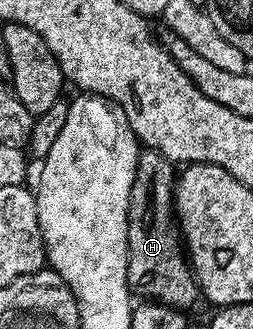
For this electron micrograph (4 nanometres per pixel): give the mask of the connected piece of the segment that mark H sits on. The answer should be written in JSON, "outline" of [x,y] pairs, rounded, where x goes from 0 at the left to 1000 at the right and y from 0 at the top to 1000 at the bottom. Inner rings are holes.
{"outline":[[[553,459],[502,641],[502,875],[522,903],[743,942],[791,909],[692,663],[700,511],[628,462]]]}

